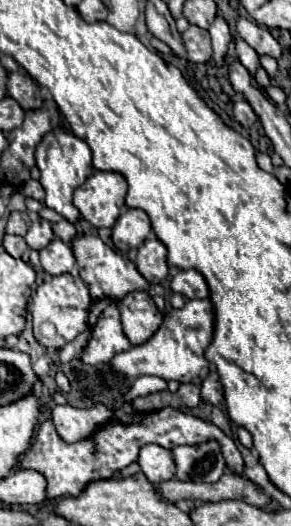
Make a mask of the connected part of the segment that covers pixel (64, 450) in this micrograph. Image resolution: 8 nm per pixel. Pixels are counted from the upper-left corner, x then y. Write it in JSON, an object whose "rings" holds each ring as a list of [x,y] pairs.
{"rings":[[[164,407],[156,413],[148,413],[140,425],[136,425],[136,423],[122,425],[122,423],[112,421],[112,423],[104,425],[100,431],[96,431],[94,439],[84,439],[74,445],[68,445],[58,437],[52,421],[44,421],[36,433],[32,447],[22,455],[20,463],[24,469],[36,469],[46,475],[46,479],[48,479],[46,493],[48,493],[48,501],[52,501],[62,495],[72,495],[72,497],[80,495],[80,491],[90,481],[110,479],[114,473],[118,473],[126,465],[134,463],[138,459],[140,447],[144,447],[146,443],[160,443],[160,447],[164,447],[164,449],[174,449],[178,445],[200,445],[200,443],[206,443],[208,439],[216,439],[216,443],[220,443],[220,451],[224,455],[226,465],[234,473],[244,475],[244,459],[242,459],[236,443],[230,437],[226,437],[216,425],[212,425],[200,417],[172,409],[172,407]]]}

